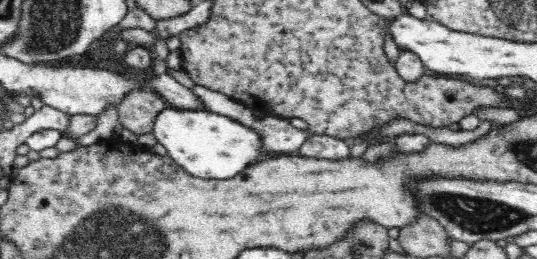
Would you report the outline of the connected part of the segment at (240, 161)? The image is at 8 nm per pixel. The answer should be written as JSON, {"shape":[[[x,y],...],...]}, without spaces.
{"shape":[[[165,107],[156,118],[153,134],[174,162],[191,176],[205,180],[225,180],[243,172],[267,156],[263,137],[257,131],[220,114],[207,110]]]}

